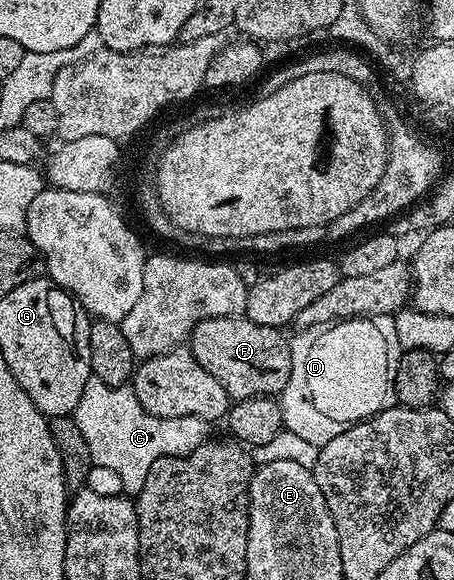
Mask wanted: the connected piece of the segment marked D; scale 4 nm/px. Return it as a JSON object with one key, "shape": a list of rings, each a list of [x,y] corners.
{"shape":[[[390,317],[340,319],[337,323],[302,329],[297,333],[299,335],[295,339],[289,340],[292,373],[280,396],[282,425],[300,442],[317,449],[332,441],[332,437],[340,437],[340,433],[364,419],[372,418],[387,406],[386,398],[394,395],[394,370],[398,368],[400,351],[394,320]]]}

